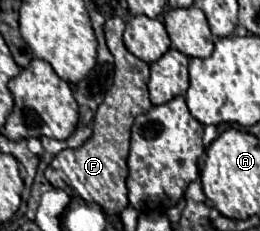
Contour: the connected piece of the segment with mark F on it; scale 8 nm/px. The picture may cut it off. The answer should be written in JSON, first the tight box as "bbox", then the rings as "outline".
{"bbox":[46,16,152,214],"outline":[[[114,16],[104,24],[106,44],[116,60],[114,84],[106,92],[104,102],[100,104],[94,116],[94,134],[86,140],[84,146],[65,149],[60,152],[46,168],[46,178],[54,188],[68,192],[69,196],[79,196],[87,202],[95,202],[104,208],[106,214],[120,214],[128,208],[128,152],[130,152],[130,128],[138,114],[146,114],[152,108],[148,98],[148,78],[150,66],[140,58],[132,56],[124,42],[124,20]]]}

